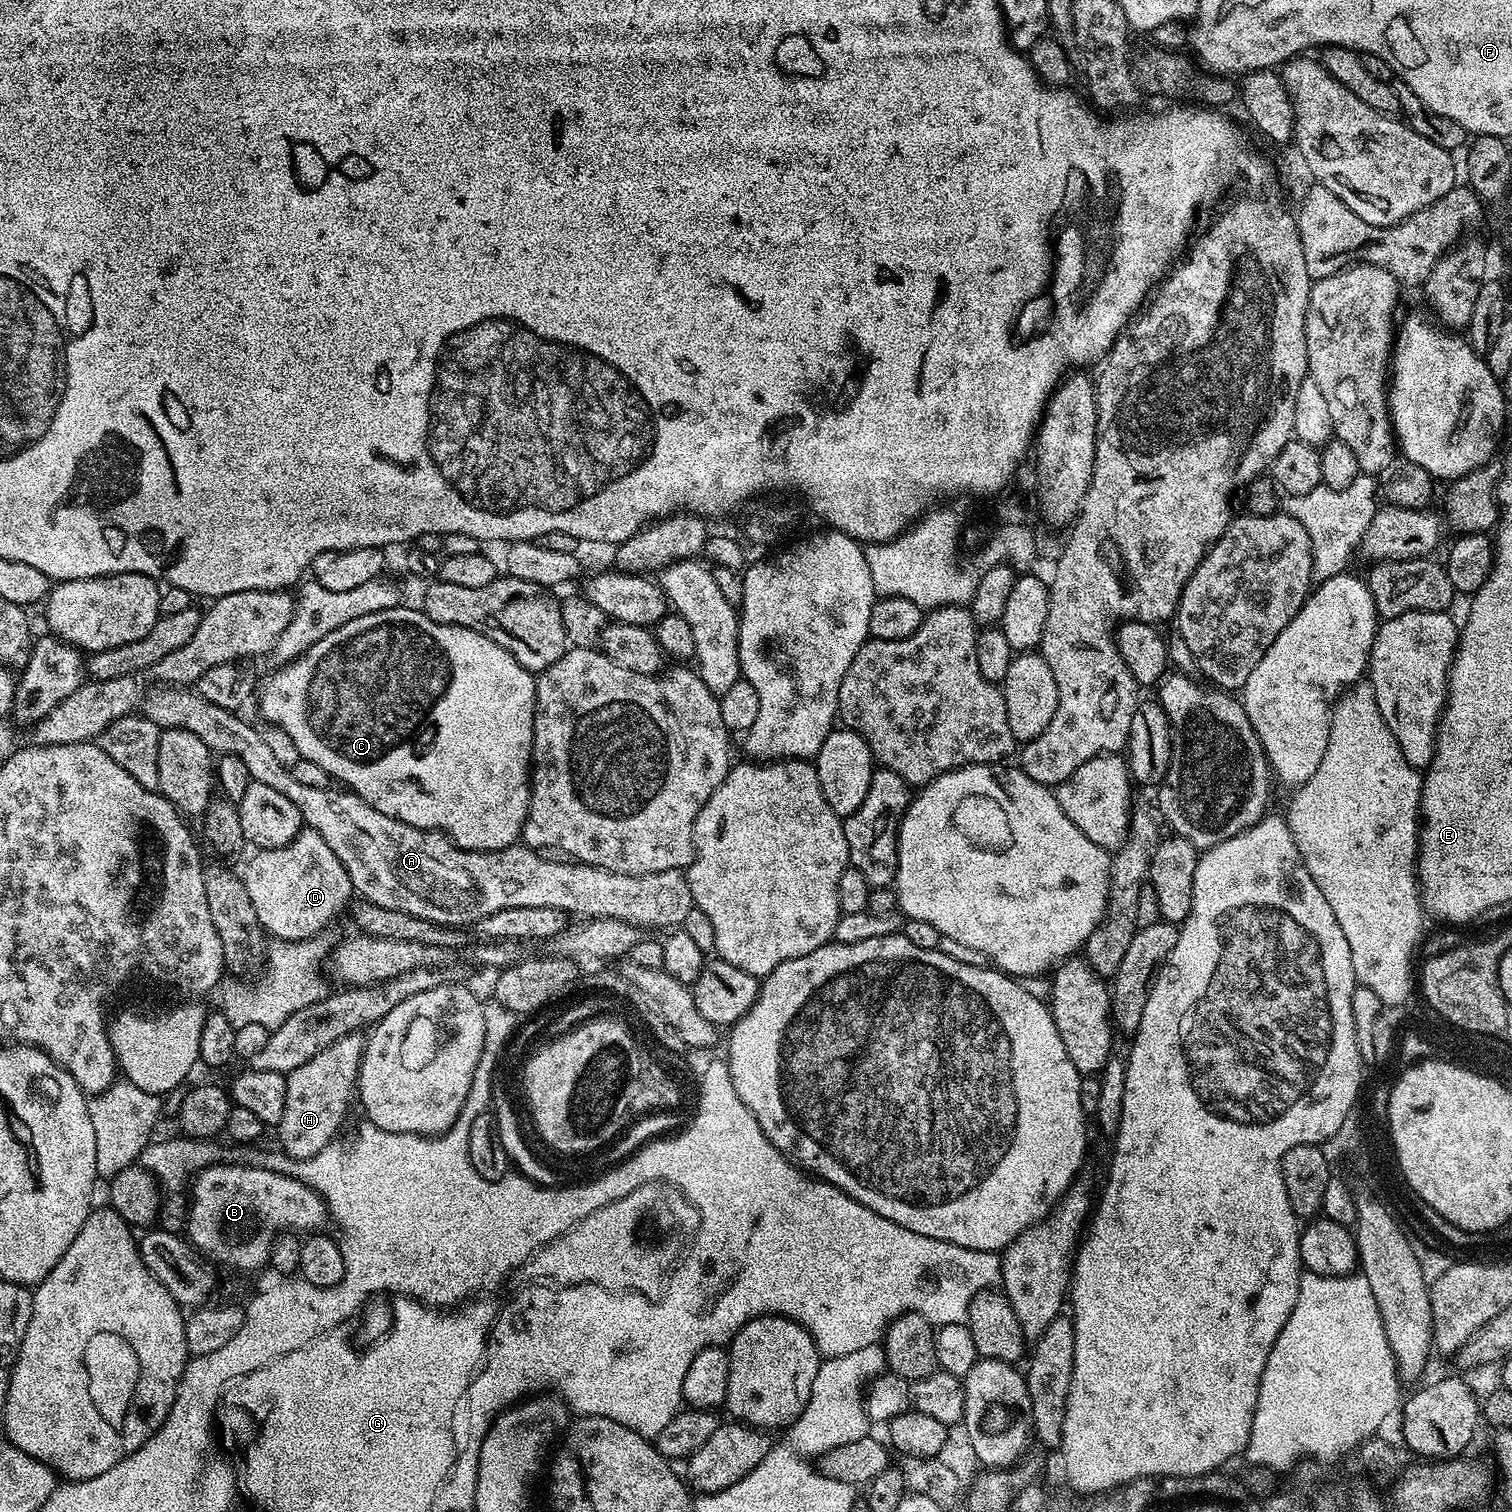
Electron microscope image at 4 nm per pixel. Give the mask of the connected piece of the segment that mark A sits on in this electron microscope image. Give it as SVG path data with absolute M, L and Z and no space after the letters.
M156 686L156 689L153 692L151 689L142 701L142 715L162 730L181 728L190 730L190 734L198 734L198 738L206 742L206 746L212 753L233 756L243 762L252 781L257 780L284 794L298 808L303 823L318 834L322 834L326 846L330 846L330 850L338 854L342 866L346 866L350 874L353 889L371 904L386 906L386 910L402 910L406 914L426 918L435 924L447 924L449 928L464 928L469 926L468 924L475 925L482 918L510 906L550 906L576 918L605 916L618 918L627 924L635 924L644 930L647 928L672 930L683 925L686 914L690 914L694 906L687 875L680 870L662 870L641 876L618 874L598 866L573 862L568 858L553 858L543 851L527 847L520 842L493 852L471 852L458 847L443 832L430 828L415 828L374 810L374 806L367 804L351 790L341 790L336 786L327 788L302 786L302 782L298 782L298 778L294 778L291 771L282 767L278 758L274 758L274 753L267 748L265 740L262 739L259 727L251 728L240 714L226 710L222 706L214 706L214 702L206 702L206 698L202 698L200 693L191 687Z

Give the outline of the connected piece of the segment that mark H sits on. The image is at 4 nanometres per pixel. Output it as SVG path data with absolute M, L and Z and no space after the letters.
M363 1031L351 1032L338 1038L338 1042L330 1042L326 1050L314 1054L314 1058L302 1062L302 1066L287 1073L286 1110L282 1110L278 1125L279 1147L285 1156L292 1160L314 1158L314 1154L337 1139L336 1131L343 1126L348 1103L354 1100L358 1088L365 1043Z

